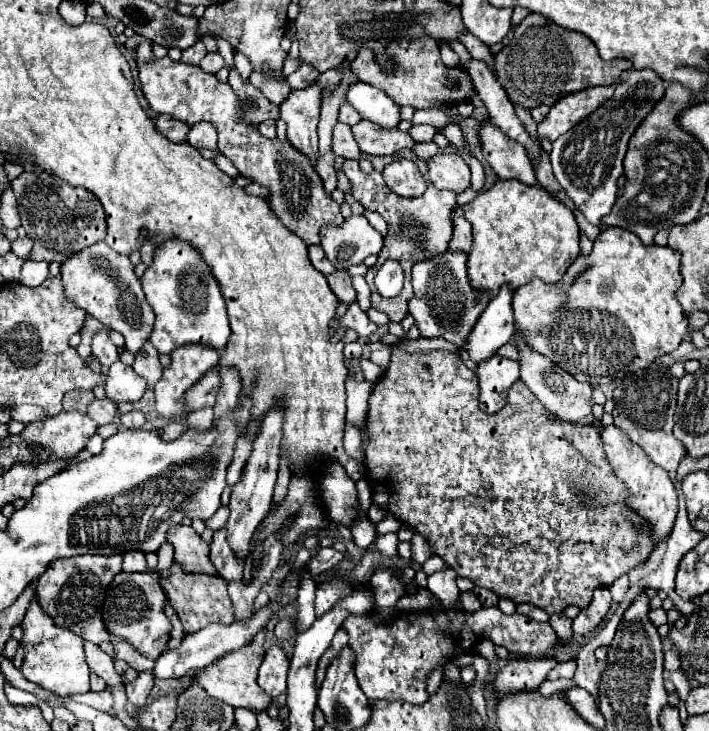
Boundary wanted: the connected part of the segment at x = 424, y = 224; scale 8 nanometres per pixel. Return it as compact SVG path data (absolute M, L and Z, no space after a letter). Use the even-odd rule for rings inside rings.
M363 155L365 159L369 159L375 167L375 171L371 175L365 175L359 165L357 159L347 159L343 163L343 171L347 175L347 179L353 185L353 197L365 205L369 211L379 213L385 221L387 221L387 235L385 235L385 247L379 253L379 261L377 265L369 267L365 279L371 287L371 307L383 311L385 315L389 315L391 321L401 321L407 315L407 301L413 297L413 290L411 286L411 267L417 261L427 261L435 255L441 255L447 251L447 245L453 237L453 209L457 207L457 195L453 191L439 191L437 187L433 187L431 183L427 185L427 191L421 197L401 197L395 195L383 181L383 167L391 161L397 159L397 155L391 157L373 157L373 155ZM385 259L397 259L403 265L405 271L405 287L401 291L399 297L393 299L385 299L379 297L375 285L373 285L373 277L377 273L377 269L383 265Z

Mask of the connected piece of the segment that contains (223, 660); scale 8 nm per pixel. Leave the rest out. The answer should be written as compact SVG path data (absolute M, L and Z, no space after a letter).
M265 629L255 637L255 643L245 645L237 651L225 653L223 657L219 657L217 661L207 665L205 669L197 671L197 675L191 679L191 683L201 685L207 691L209 697L213 697L217 701L223 701L231 707L249 707L253 711L265 709L271 699L257 685L257 665L261 665L261 657L263 657L263 641L265 641Z

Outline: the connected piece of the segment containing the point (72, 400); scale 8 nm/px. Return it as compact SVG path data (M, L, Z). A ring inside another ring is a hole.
M75 389L75 391L67 391L63 397L63 409L75 409L85 413L85 409L89 407L89 403L95 399L93 391L85 391L85 389Z

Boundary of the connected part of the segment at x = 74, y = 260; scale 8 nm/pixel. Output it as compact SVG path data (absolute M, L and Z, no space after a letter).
M99 241L97 245L83 249L83 253L69 257L69 261L61 265L61 279L69 299L73 299L97 321L113 331L119 331L125 337L127 351L137 355L143 349L153 331L155 313L141 289L139 277L133 273L133 263L127 255L115 253L107 243Z

